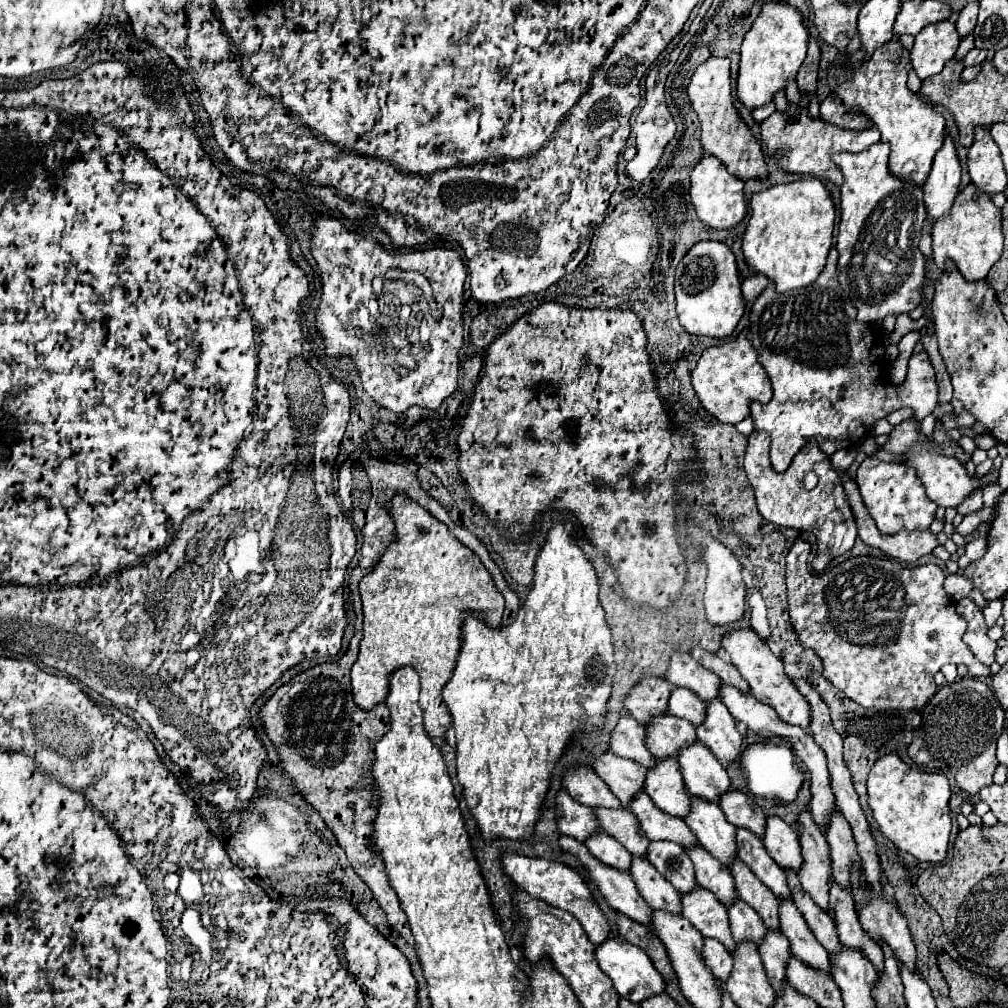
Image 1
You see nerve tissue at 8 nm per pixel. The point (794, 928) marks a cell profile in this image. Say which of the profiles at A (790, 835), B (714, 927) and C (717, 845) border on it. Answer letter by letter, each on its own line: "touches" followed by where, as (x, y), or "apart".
A: apart
B: apart
C: apart

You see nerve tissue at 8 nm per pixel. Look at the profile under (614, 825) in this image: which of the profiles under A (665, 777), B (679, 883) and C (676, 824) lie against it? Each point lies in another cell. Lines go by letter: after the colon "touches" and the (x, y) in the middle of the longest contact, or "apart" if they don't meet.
A: apart
B: touches (647, 848)
C: touches (637, 821)

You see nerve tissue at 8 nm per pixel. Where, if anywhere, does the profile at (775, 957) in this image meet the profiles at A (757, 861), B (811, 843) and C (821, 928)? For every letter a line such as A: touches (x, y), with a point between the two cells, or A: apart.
A: apart
B: apart
C: apart

